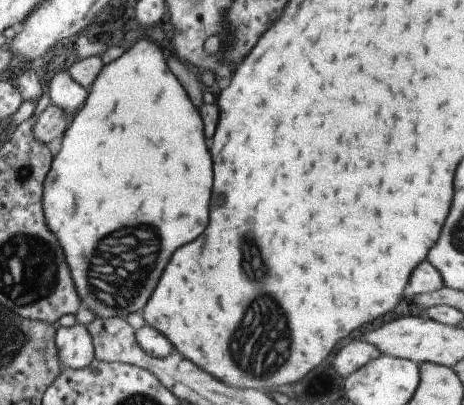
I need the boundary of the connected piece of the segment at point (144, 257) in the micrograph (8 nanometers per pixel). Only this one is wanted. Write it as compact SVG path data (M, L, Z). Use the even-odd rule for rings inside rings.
M143 35L143 39L138 39L131 47L126 47L124 52L115 60L103 65L93 83L87 88L87 92L83 105L74 113L67 129L62 133L61 147L52 157L49 171L43 179L41 209L43 209L45 227L49 229L49 233L53 233L53 237L57 239L57 243L59 243L63 255L65 255L65 263L69 267L69 275L71 275L71 281L73 281L73 287L75 287L75 293L81 299L81 307L90 310L99 319L125 318L129 313L141 312L155 287L155 283L157 283L157 277L161 275L163 267L167 265L171 253L177 247L193 241L205 229L205 225L207 225L207 205L209 205L209 199L211 199L209 191L211 191L211 165L213 163L211 163L209 151L205 147L203 123L201 123L201 117L199 117L197 109L189 101L181 83L169 71L161 54L161 47L155 45L148 39L148 36Z

